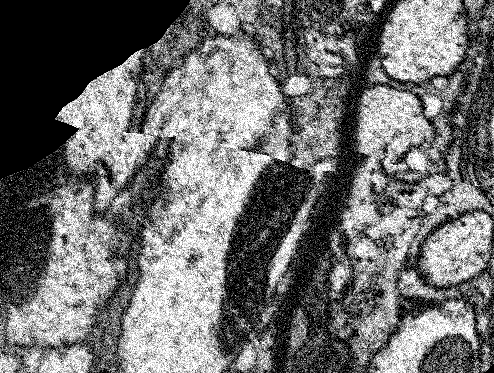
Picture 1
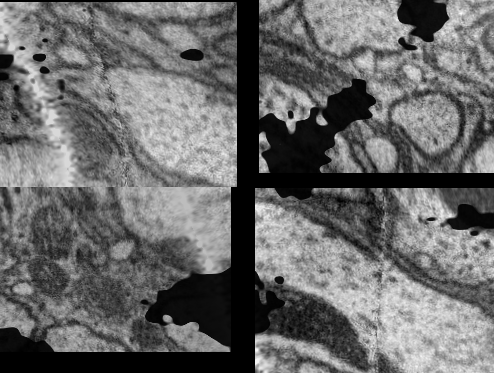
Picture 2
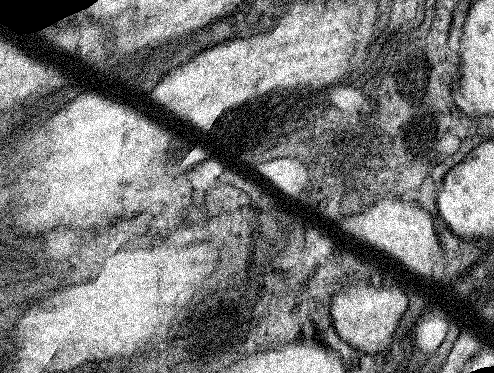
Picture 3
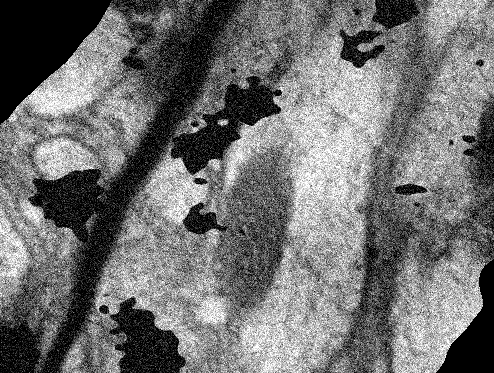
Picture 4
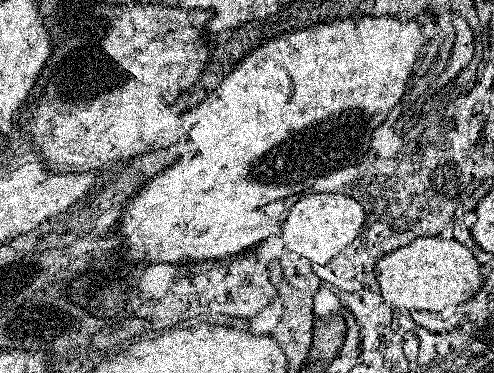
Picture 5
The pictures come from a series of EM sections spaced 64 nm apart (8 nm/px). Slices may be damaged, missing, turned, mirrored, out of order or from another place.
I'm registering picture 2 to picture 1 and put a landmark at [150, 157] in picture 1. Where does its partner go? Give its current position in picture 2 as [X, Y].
[328, 204]

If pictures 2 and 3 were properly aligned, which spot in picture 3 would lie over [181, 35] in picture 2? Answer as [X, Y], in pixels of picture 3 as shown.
[50, 249]

